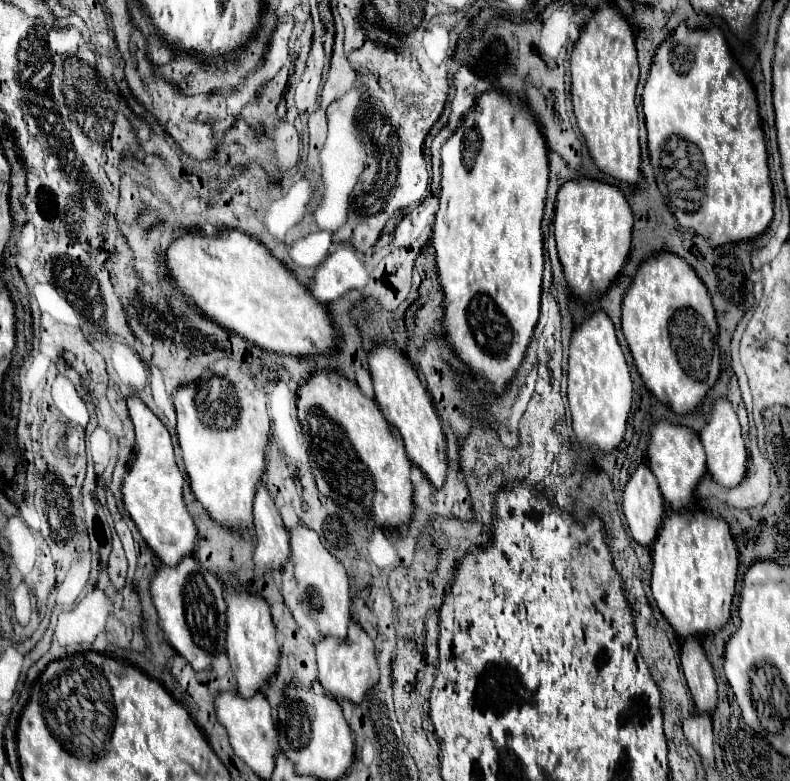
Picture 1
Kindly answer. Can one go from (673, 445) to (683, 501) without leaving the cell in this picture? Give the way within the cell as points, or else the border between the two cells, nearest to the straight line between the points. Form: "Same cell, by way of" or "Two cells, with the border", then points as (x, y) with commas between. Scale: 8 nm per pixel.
Same cell, by way of (683, 496)

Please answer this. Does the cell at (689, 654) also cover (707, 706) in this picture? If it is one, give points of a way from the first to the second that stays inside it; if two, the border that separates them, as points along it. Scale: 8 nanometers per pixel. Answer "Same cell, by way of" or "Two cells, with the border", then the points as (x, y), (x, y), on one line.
Same cell, by way of (703, 700)

